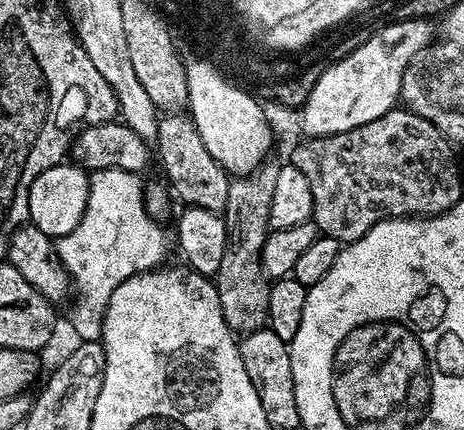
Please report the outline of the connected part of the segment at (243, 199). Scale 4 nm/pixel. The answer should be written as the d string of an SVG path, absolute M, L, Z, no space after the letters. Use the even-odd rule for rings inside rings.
M267 159L251 173L236 176L231 181L229 199L221 214L227 223L227 242L225 255L221 255L221 267L213 280L221 299L221 315L225 315L225 323L236 335L246 335L267 325L272 282L263 272L259 256L271 224L271 204L273 191L277 191L279 170L278 164L274 165L271 159Z

